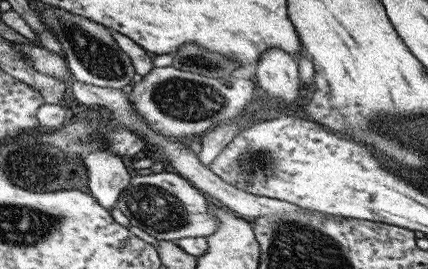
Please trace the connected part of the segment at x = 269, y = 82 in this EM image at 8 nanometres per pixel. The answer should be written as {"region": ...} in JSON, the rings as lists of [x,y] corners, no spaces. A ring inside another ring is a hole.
{"region":[[[268,48],[256,66],[254,80],[258,89],[280,98],[285,104],[292,104],[301,97],[299,62],[284,50]]]}

